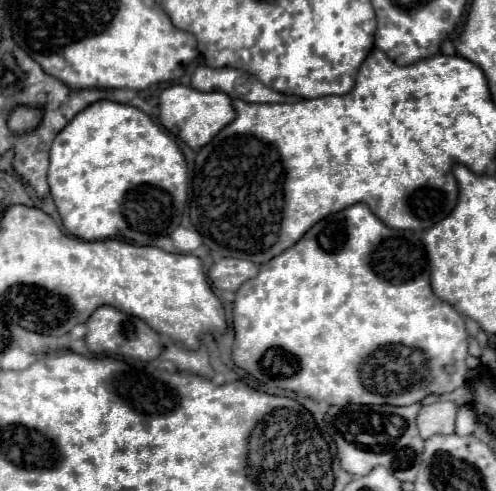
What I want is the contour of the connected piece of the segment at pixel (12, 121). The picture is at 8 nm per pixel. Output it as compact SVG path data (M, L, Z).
M21 106L21 108L13 110L13 114L9 118L9 128L15 134L23 134L23 132L37 128L41 124L41 120L43 120L43 110Z

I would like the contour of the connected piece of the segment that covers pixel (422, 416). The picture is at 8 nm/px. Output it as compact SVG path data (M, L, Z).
M449 400L423 406L417 416L417 426L419 426L421 438L427 440L435 434L453 434L457 410L459 410L459 404L449 402Z

